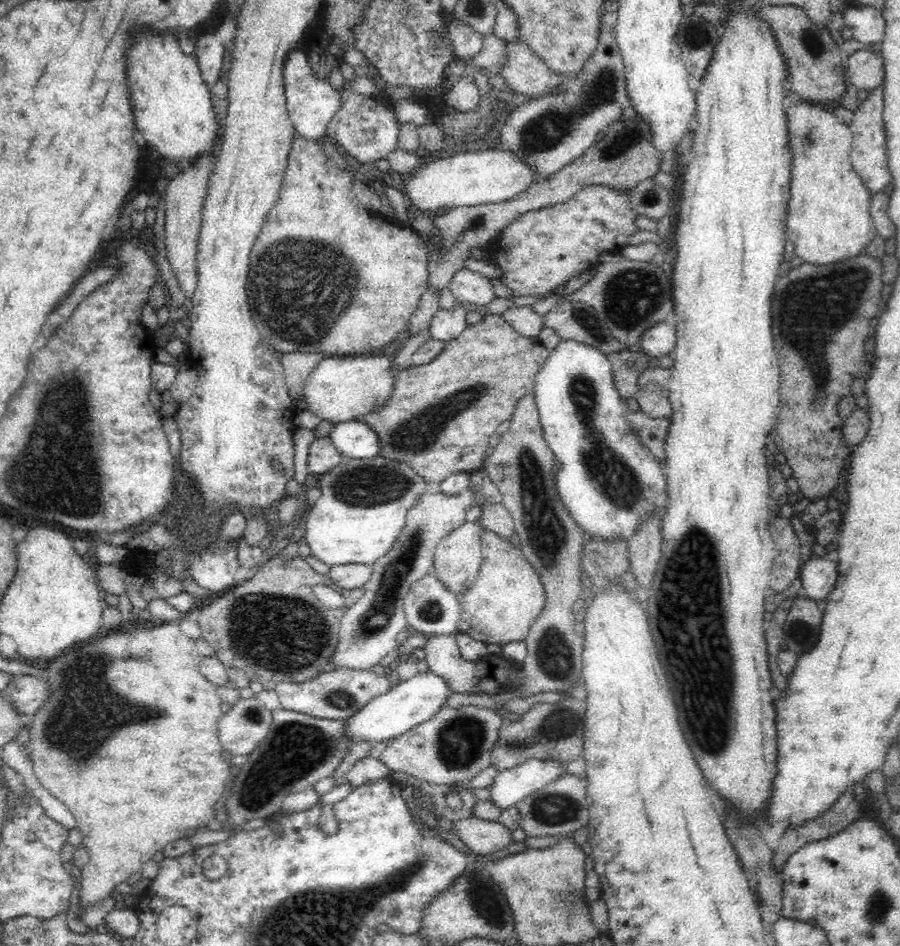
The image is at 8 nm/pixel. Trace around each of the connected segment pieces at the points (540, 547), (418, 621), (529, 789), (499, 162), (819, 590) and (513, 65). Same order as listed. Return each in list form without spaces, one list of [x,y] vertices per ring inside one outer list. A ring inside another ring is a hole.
[[[533,393],[522,396],[514,406],[514,412],[510,418],[510,429],[501,436],[500,443],[494,448],[492,454],[486,458],[480,467],[492,484],[498,488],[502,496],[502,503],[512,517],[515,534],[520,540],[522,557],[532,565],[534,572],[539,575],[540,583],[544,587],[544,606],[540,614],[530,624],[528,634],[522,638],[527,654],[522,662],[525,685],[518,696],[530,696],[536,692],[561,692],[568,690],[572,684],[578,682],[583,672],[583,648],[584,636],[578,635],[574,629],[576,621],[573,606],[581,599],[581,552],[586,542],[584,532],[576,525],[576,521],[570,517],[566,507],[562,505],[562,499],[558,497],[554,489],[554,475],[558,463],[554,461],[554,455],[550,447],[544,443],[541,425],[538,421],[538,409],[534,403]]]
[[[430,570],[427,576],[414,582],[410,587],[404,598],[404,615],[406,615],[407,626],[414,633],[454,637],[458,633],[457,624],[461,617],[461,610],[456,597],[436,579],[435,572]]]
[[[537,758],[528,759],[520,766],[497,772],[494,782],[487,788],[490,800],[486,801],[490,801],[501,812],[516,808],[524,798],[555,782],[563,774],[563,770],[558,761],[554,763]]]
[[[459,149],[452,154],[436,161],[426,161],[418,172],[402,186],[402,193],[408,196],[412,206],[422,213],[442,214],[450,209],[472,205],[501,203],[514,198],[526,190],[535,181],[528,165],[520,161],[510,151],[494,151],[485,149],[470,151]]]
[[[811,556],[801,566],[799,577],[802,595],[822,603],[837,582],[836,563],[824,557]]]
[[[516,42],[506,43],[506,62],[496,72],[503,78],[508,92],[527,95],[530,98],[550,93],[554,86],[564,82],[544,65],[540,57],[534,55],[528,46]]]

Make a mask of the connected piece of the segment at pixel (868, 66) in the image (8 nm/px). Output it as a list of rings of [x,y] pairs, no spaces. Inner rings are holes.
[[[857,50],[845,57],[845,77],[856,89],[871,92],[883,86],[883,65],[875,52]]]

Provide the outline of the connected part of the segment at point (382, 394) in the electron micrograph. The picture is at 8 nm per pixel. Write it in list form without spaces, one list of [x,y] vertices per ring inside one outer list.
[[[381,353],[356,358],[324,358],[309,374],[303,386],[302,398],[314,415],[334,425],[350,420],[361,420],[386,398],[390,398],[394,374],[391,358]]]

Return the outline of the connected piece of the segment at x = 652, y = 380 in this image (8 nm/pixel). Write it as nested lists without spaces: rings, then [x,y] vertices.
[[[660,366],[649,368],[639,376],[635,399],[646,416],[652,419],[670,419],[673,413],[669,401],[671,373]]]

